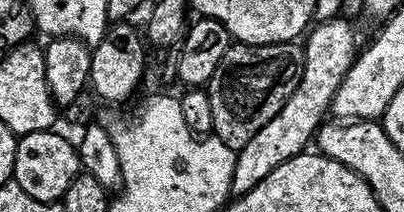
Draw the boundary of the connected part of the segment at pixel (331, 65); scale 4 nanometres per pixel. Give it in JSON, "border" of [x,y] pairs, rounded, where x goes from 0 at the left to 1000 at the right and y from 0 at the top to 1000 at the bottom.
{"border":[[[849,75],[819,85],[767,127],[757,165],[760,203],[750,217],[750,335],[730,387],[730,429],[696,491],[696,528],[666,566],[636,623],[626,623],[626,660],[606,679],[584,722],[577,849],[572,854],[574,920],[599,925],[606,906],[626,906],[676,792],[705,774],[725,736],[752,722],[760,689],[772,684],[792,594],[802,590],[819,514],[819,476],[864,321],[884,269],[879,217],[879,123],[856,104]]]}

